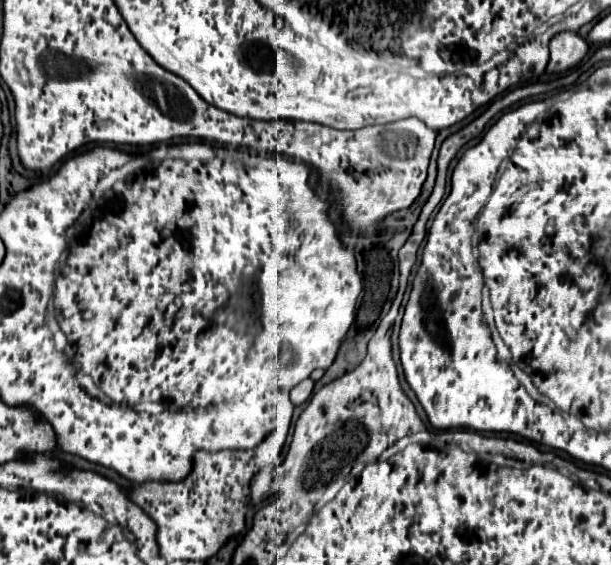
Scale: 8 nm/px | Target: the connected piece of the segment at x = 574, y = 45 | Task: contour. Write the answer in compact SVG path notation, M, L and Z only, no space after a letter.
M563 31L551 39L549 49L551 49L551 61L547 71L561 73L575 67L585 57L589 45L581 35L573 31Z

